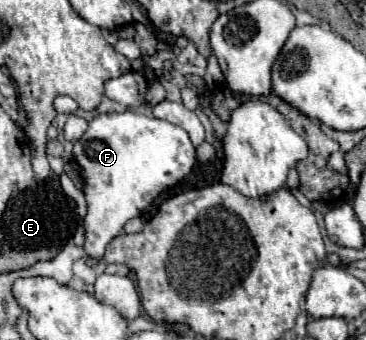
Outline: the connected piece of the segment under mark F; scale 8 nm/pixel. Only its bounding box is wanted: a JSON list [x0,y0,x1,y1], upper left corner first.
[73,111,195,257]

